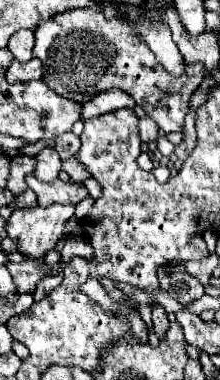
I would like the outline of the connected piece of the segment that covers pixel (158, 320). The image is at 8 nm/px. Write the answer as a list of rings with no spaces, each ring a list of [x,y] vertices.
[[[155,305],[153,307],[153,329],[155,329],[155,335],[159,337],[159,341],[163,341],[163,335],[167,333],[167,327],[169,327],[169,319],[167,319],[167,313],[161,305]]]

